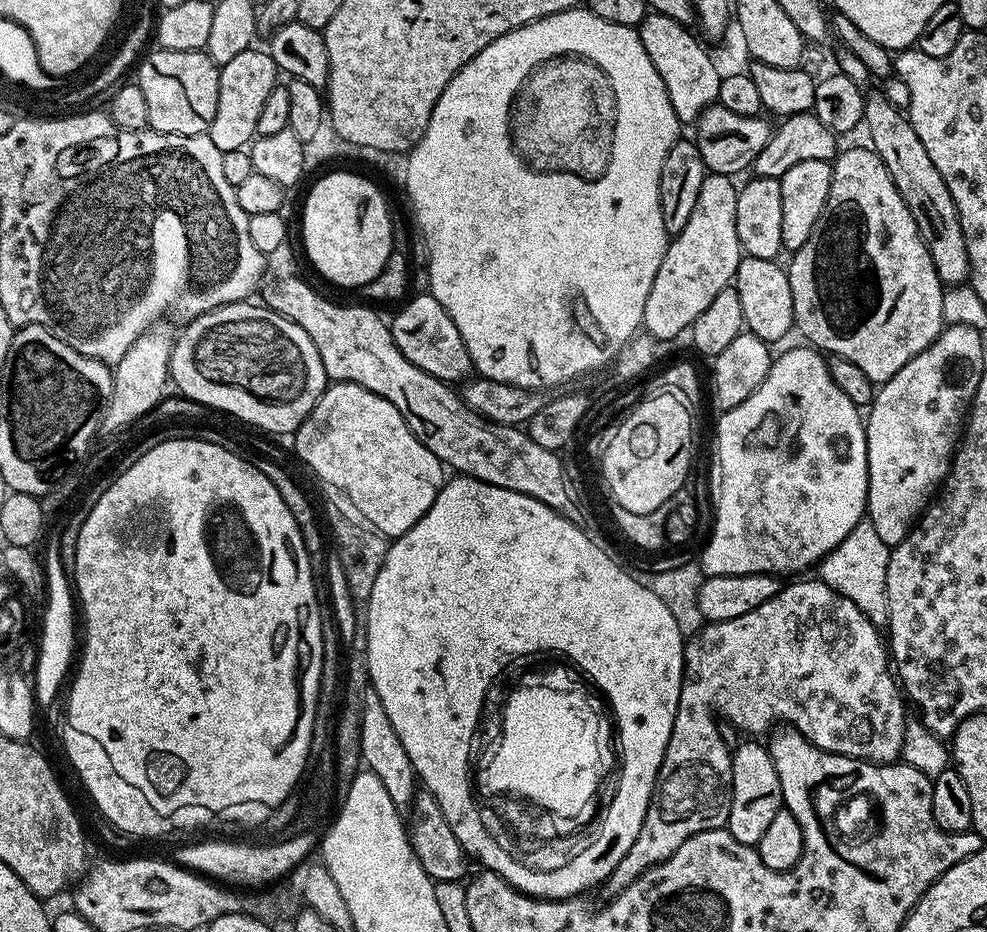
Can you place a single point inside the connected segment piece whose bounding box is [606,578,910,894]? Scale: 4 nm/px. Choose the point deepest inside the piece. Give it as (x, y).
(809, 657)

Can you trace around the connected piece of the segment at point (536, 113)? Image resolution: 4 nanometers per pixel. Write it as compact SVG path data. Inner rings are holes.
M552 52L552 56L544 56L544 60L536 60L536 64L532 64L532 68L524 72L524 80L516 84L516 92L512 92L512 100L508 100L508 116L504 116L504 120L508 120L508 124L504 124L504 128L508 128L508 156L516 156L516 164L524 164L524 168L528 168L528 172L536 172L536 176L572 176L572 180L580 180L580 184L600 184L600 180L608 176L608 168L612 168L611 157L616 144L616 136L610 136L612 96L602 74L588 64L556 62L556 52ZM591 92L596 92L596 100L588 97Z

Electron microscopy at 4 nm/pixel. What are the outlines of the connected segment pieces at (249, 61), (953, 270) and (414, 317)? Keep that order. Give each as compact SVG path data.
M253 46L242 50L230 62L219 65L220 81L218 82L218 110L214 122L208 127L207 136L218 146L222 153L239 148L247 149L256 136L258 117L262 114L262 105L270 95L270 90L278 86L278 69L272 53Z
M880 90L863 97L862 124L865 129L868 127L872 151L882 158L898 194L902 194L902 202L906 202L914 218L914 226L918 226L918 234L926 250L930 250L930 262L934 262L941 284L965 283L968 279L968 255L962 222L958 218L954 198L950 198L950 190L946 182L942 182L942 174L938 174L938 166L934 166L930 154L926 154L926 146L922 146L922 138L918 138L907 115L892 105Z
M424 294L413 300L408 298L397 308L400 309L396 317L390 320L392 337L398 350L402 350L402 354L406 354L406 358L410 358L418 370L426 370L426 374L445 382L463 382L473 375L472 359L458 334L458 326L454 326L450 314L446 314L433 296Z

